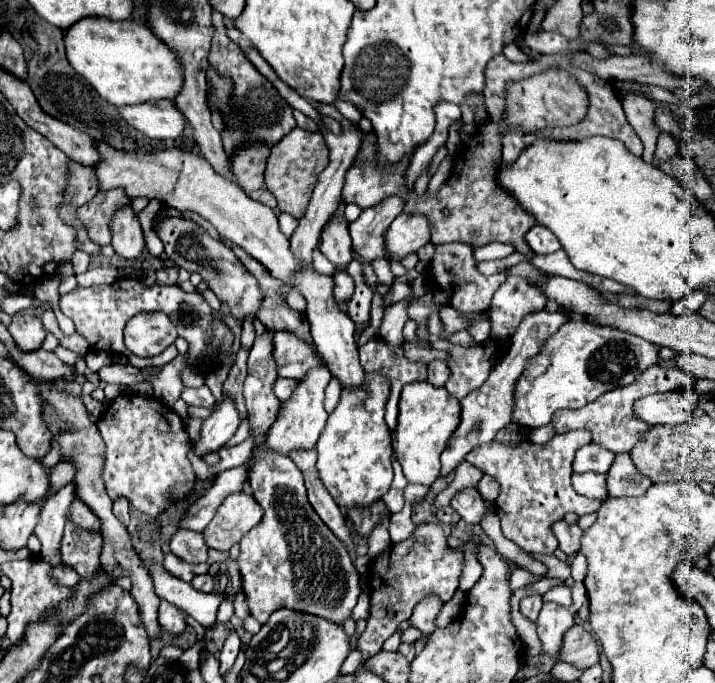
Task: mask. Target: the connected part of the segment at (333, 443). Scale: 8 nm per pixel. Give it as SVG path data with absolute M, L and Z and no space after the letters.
M365 375L365 383L357 391L343 389L341 401L329 415L315 447L319 455L319 477L335 503L341 507L343 517L347 517L351 509L365 509L379 501L393 483L391 433L383 419L387 395L387 379L379 379L379 375Z

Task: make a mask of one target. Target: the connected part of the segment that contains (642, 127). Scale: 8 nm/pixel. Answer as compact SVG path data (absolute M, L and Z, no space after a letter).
M623 95L621 97L623 111L627 115L629 125L637 131L645 145L643 159L646 163L655 166L654 151L657 143L657 127L653 125L653 103L649 99L643 99L639 95Z

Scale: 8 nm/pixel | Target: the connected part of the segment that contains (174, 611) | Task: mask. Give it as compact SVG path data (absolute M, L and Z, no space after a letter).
M161 599L161 605L159 605L159 623L163 625L163 629L169 633L169 635L179 635L183 633L185 629L185 619L187 619L187 613L181 611L179 607L175 607L173 603Z

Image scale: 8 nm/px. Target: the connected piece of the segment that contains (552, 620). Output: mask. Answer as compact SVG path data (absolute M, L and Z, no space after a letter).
M545 603L537 617L537 635L541 639L541 653L559 659L563 635L575 625L575 609L557 603Z

